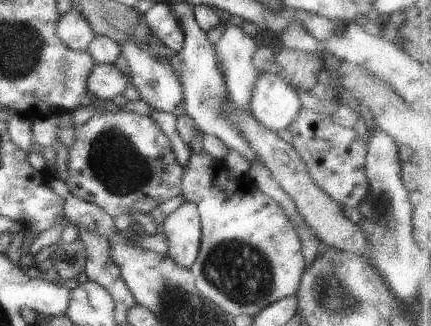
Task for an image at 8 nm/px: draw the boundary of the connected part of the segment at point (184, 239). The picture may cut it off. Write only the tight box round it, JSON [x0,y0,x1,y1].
[160,202,202,269]

